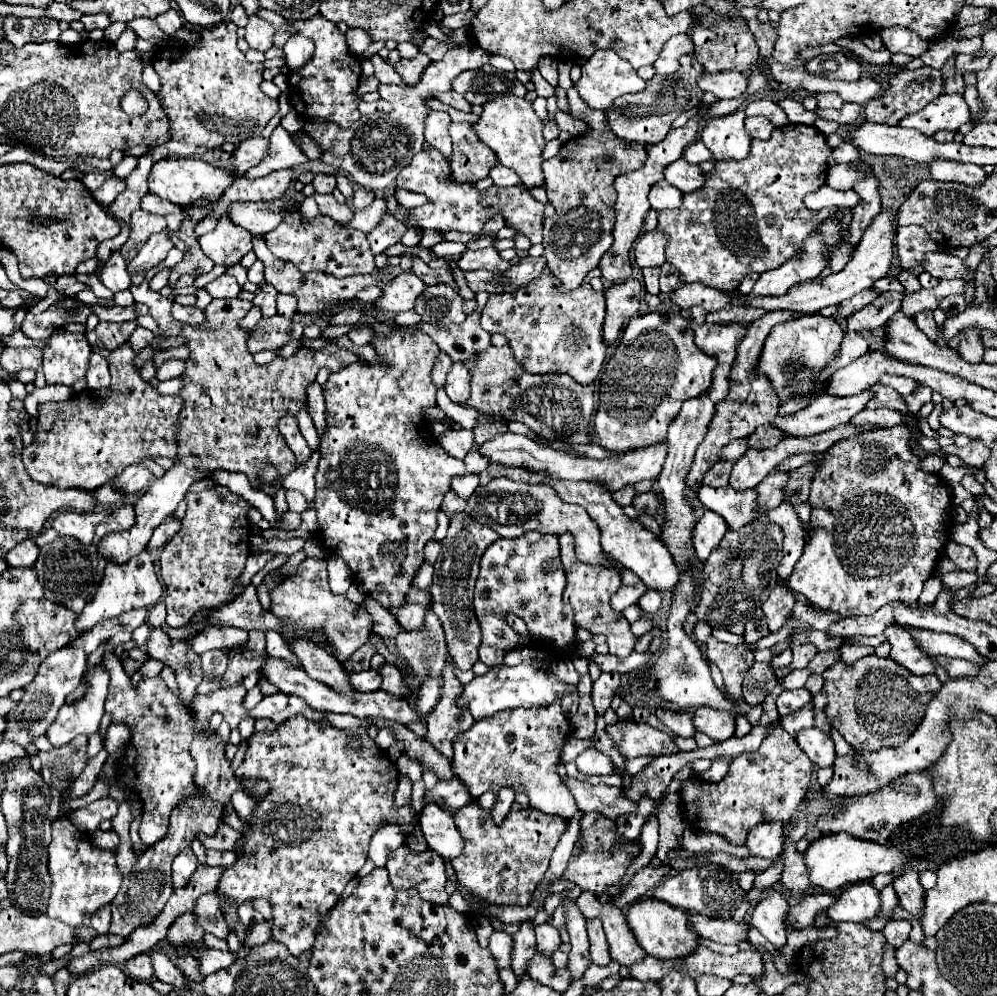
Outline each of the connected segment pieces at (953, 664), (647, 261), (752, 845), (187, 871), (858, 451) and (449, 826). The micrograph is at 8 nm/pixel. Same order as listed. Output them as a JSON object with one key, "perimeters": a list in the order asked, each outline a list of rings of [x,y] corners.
{"perimeters":[[[[940,655],[936,661],[948,671],[948,675],[952,679],[956,679],[956,677],[976,677],[978,671],[980,671],[978,665],[974,665],[966,659],[946,659],[946,657]]],[[[648,231],[644,233],[636,243],[636,265],[640,269],[644,267],[660,267],[666,263],[664,259],[664,247],[666,247],[666,235],[662,231]]],[[[762,823],[750,831],[746,847],[752,857],[776,859],[782,853],[782,823]]],[[[190,847],[184,849],[184,851],[174,859],[174,863],[172,863],[172,883],[174,883],[174,889],[184,887],[184,885],[188,883],[188,879],[190,879],[190,875],[194,873],[196,865],[198,865],[198,859],[196,859],[196,855],[192,853]]],[[[896,425],[878,429],[834,443],[826,459],[820,461],[810,489],[810,525],[814,531],[786,581],[792,591],[804,595],[818,609],[836,611],[842,617],[874,615],[882,605],[894,599],[908,603],[918,601],[924,581],[934,575],[942,555],[940,549],[944,547],[938,529],[944,517],[952,513],[952,499],[940,475],[924,473],[918,467],[918,459],[910,453],[908,439],[908,427]]],[[[430,803],[420,813],[420,827],[428,847],[432,851],[438,851],[438,855],[442,855],[446,861],[462,855],[464,841],[454,823],[452,811]]]]}

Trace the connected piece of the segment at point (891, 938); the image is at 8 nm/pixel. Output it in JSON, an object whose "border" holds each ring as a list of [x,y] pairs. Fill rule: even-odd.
{"border":[[[890,919],[882,933],[884,933],[888,945],[892,945],[894,949],[898,949],[898,947],[902,947],[902,943],[908,941],[910,929],[912,929],[910,921],[894,921],[894,919]]]}

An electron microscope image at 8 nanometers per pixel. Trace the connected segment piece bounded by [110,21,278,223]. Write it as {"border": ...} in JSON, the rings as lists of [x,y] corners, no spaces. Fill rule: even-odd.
{"border":[[[230,21],[226,23],[218,23],[214,27],[208,27],[202,31],[202,37],[196,45],[184,45],[184,43],[168,43],[166,47],[158,47],[154,57],[152,57],[152,67],[160,77],[162,89],[162,109],[170,121],[170,139],[166,143],[156,143],[150,147],[150,151],[146,155],[142,155],[138,159],[136,169],[130,173],[125,179],[126,189],[112,201],[110,209],[114,211],[116,219],[130,223],[130,213],[134,209],[138,209],[138,199],[148,193],[148,159],[150,161],[158,161],[170,155],[182,155],[182,157],[194,157],[194,155],[202,155],[208,149],[216,149],[220,147],[224,141],[230,143],[242,143],[250,137],[258,137],[262,133],[262,129],[266,127],[266,123],[278,113],[278,101],[268,97],[266,93],[262,93],[260,83],[262,83],[262,71],[264,65],[262,63],[250,63],[246,59],[246,55],[238,49],[236,35],[238,27]]]}

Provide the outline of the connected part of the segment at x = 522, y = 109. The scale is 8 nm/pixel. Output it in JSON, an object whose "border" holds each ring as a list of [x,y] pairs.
{"border":[[[498,97],[492,99],[490,103],[482,105],[480,119],[472,125],[472,131],[478,135],[482,143],[486,143],[498,157],[498,161],[504,167],[510,167],[518,173],[522,185],[526,187],[536,187],[542,185],[544,175],[542,175],[542,159],[540,153],[544,149],[544,139],[542,139],[542,121],[534,113],[532,103],[526,99],[518,97]]]}

